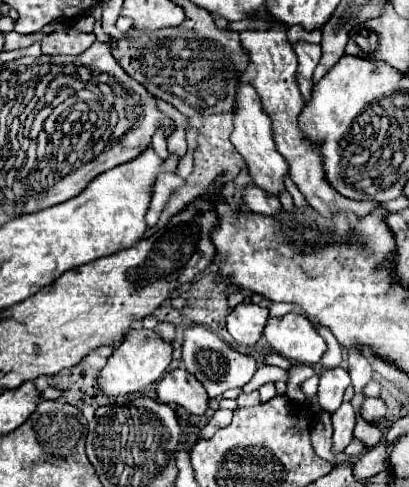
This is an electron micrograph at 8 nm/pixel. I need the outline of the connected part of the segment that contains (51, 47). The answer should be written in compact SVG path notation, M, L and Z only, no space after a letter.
M73 27L45 35L41 41L41 51L45 55L81 55L95 41L93 33L79 33Z

